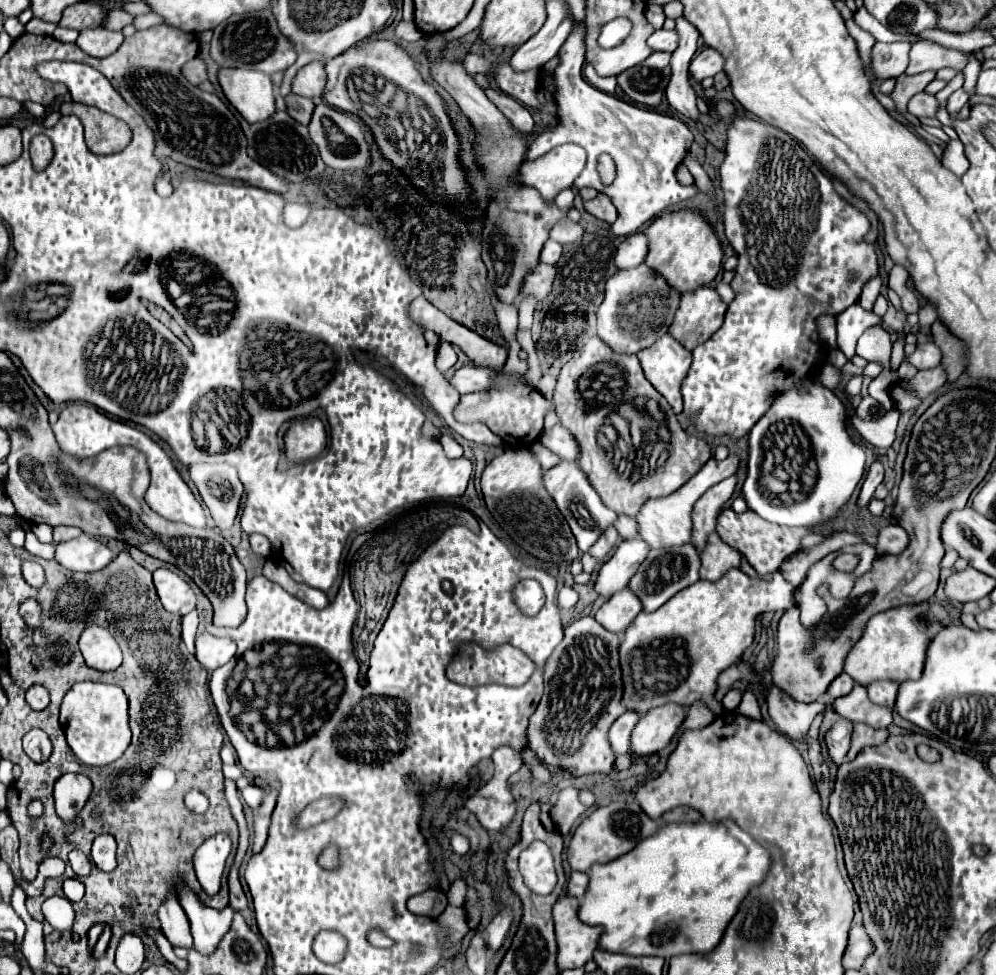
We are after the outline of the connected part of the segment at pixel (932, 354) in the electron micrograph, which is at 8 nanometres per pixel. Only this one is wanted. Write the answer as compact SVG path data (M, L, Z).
M928 340L924 344L918 344L914 354L904 356L904 360L918 370L930 370L940 364L940 348L932 340Z

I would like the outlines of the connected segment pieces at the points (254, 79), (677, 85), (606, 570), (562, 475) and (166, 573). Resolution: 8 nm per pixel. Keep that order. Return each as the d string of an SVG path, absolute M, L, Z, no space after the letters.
M220 68L218 82L228 102L244 120L248 120L248 124L256 124L274 114L270 76L244 68Z
M682 16L676 18L676 32L680 36L680 42L678 48L672 52L672 60L670 60L672 76L666 86L666 100L678 114L696 122L700 118L700 112L696 108L696 94L690 84L688 66L698 48L700 32Z
M640 538L624 540L624 544L620 544L614 552L614 556L600 568L598 578L594 582L596 594L602 598L610 598L612 594L624 590L632 574L636 574L638 566L644 562L648 550L650 548Z
M560 462L560 464L552 466L544 474L544 486L550 492L550 496L554 498L558 510L562 512L562 516L566 518L572 534L576 536L580 552L588 552L590 546L600 538L600 534L608 526L612 526L614 520L618 518L614 510L610 510L610 508L604 506L604 502L600 500L600 496L596 494L596 490L588 482L588 476L574 462Z
M160 568L154 572L154 586L162 600L162 606L168 612L184 616L196 608L194 590L180 574L176 574L168 568Z

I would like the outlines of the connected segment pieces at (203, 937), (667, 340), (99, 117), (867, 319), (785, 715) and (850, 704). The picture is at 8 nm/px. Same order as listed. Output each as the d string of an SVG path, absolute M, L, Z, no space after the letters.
M178 886L178 900L192 924L192 936L194 936L194 948L200 954L212 954L224 934L230 930L234 910L226 906L226 910L214 910L204 906L198 896L188 886Z
M664 334L654 346L636 354L646 380L668 400L676 414L682 412L680 386L688 374L692 354L680 346L672 336Z
M64 102L60 106L60 112L74 114L80 118L86 132L86 144L94 154L116 154L130 144L130 128L122 120L98 108L78 102Z
M852 304L846 312L836 314L837 347L848 361L856 355L856 340L860 338L860 334L881 321L882 317L862 310L858 304Z
M770 684L770 688L764 692L766 692L766 702L770 704L770 718L774 726L782 734L788 734L792 738L804 738L806 728L810 726L814 716L824 710L822 702L814 702L814 704L796 702L786 692L782 692L776 684Z
M854 684L852 692L834 700L834 710L838 716L850 722L864 722L872 728L888 728L892 724L892 712L884 706L876 706L868 700L864 686Z

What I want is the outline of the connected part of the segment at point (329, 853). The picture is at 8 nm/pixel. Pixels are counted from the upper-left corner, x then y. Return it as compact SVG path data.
M328 846L322 856L320 856L320 864L326 868L326 870L332 870L338 866L338 850L336 846Z

